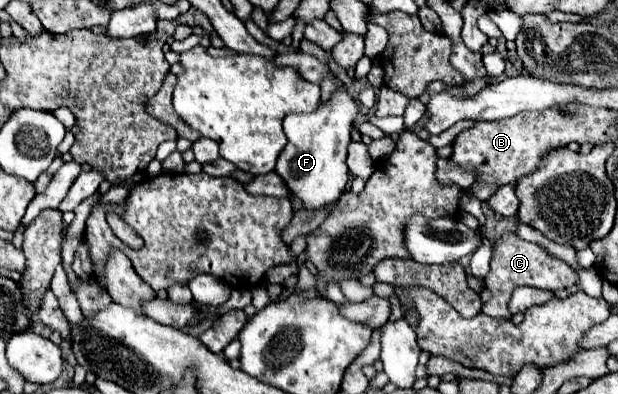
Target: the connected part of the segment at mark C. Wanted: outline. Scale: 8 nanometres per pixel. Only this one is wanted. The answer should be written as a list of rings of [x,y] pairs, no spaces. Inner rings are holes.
[[[505,233],[505,235],[497,237],[495,245],[493,245],[491,269],[485,277],[485,289],[491,291],[491,299],[487,303],[483,303],[481,313],[489,315],[489,317],[509,317],[507,303],[509,303],[509,297],[515,287],[528,285],[557,291],[557,289],[567,289],[567,287],[575,285],[577,279],[579,279],[579,275],[565,261],[549,255],[541,245],[523,241],[515,233]]]

